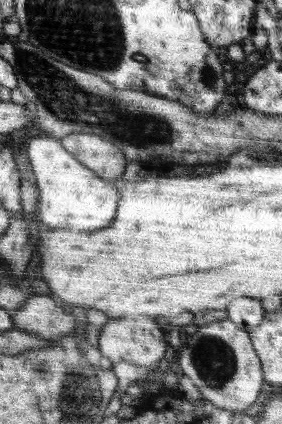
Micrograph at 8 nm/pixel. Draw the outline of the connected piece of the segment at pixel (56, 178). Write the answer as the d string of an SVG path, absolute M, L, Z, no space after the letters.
M33 137L26 150L39 189L38 211L33 219L29 219L29 228L33 233L29 235L31 244L38 243L33 237L37 235L39 223L49 225L51 229L73 227L79 231L99 231L113 223L119 195L117 187L111 181L101 179L91 168L85 167L85 164L64 148L59 138Z

